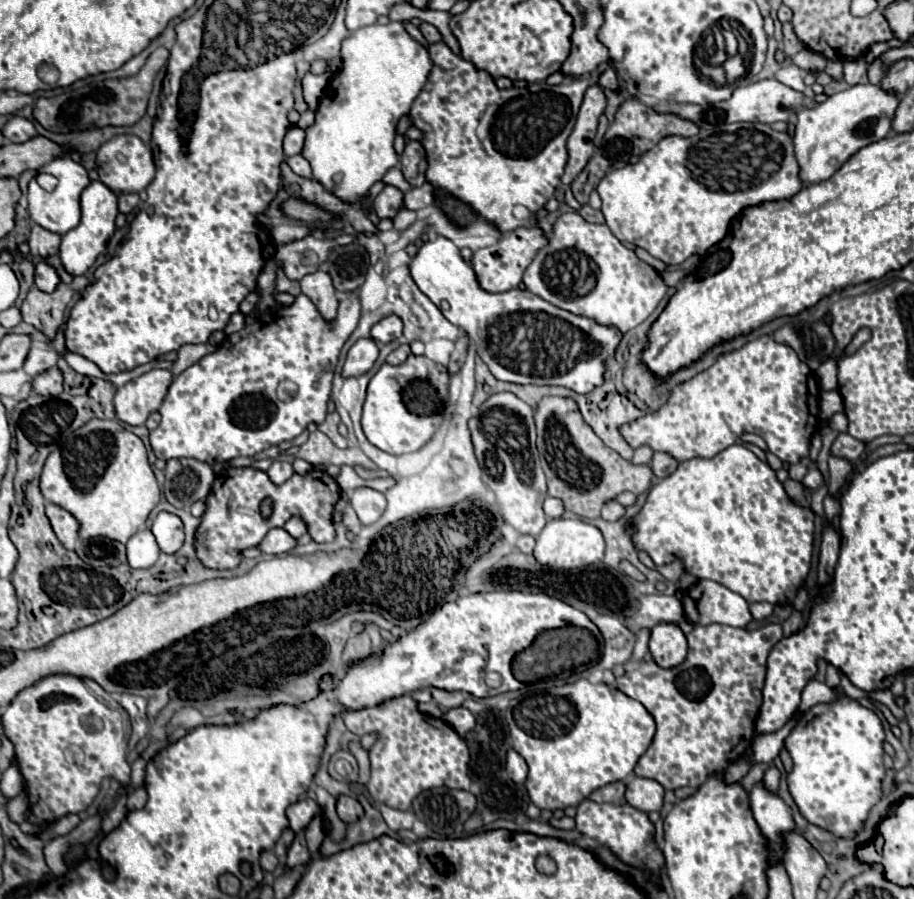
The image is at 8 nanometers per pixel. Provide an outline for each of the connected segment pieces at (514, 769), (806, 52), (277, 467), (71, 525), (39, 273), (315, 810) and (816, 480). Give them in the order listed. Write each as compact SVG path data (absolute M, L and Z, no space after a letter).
M508 751L508 761L506 761L506 771L510 773L510 779L516 784L522 784L526 781L528 775L528 765L526 761L516 753L516 751Z
M802 49L800 53L796 53L792 57L792 63L798 65L800 69L812 71L812 73L818 73L818 71L822 71L826 67L826 59L820 53L814 53L810 49Z
M274 461L272 463L272 467L268 469L268 477L270 477L270 481L274 483L274 485L282 485L284 481L288 481L290 477L294 475L294 469L292 469L292 465L288 463L288 461Z
M46 503L46 517L50 519L50 525L52 525L58 541L66 549L74 549L74 543L78 541L78 521L54 503Z
M38 261L36 263L36 275L34 275L34 283L40 291L44 293L54 293L56 287L60 285L60 277L56 273L56 269L46 263L46 261Z
M304 799L304 801L298 801L294 805L290 805L290 809L286 809L286 817L290 821L290 829L294 833L300 833L310 821L314 815L320 813L320 807L316 801L312 799Z
M812 465L812 467L808 469L806 477L802 479L802 485L804 485L806 489L810 489L810 491L814 491L814 489L818 489L818 487L822 485L822 473L818 471L816 465Z

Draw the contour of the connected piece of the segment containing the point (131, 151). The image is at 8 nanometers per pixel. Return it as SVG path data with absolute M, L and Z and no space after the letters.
M116 135L110 141L106 141L100 149L98 149L98 175L100 181L104 185L108 185L110 189L114 189L116 193L140 193L148 187L148 183L154 179L154 159L152 159L152 151L142 143L140 137L136 135Z

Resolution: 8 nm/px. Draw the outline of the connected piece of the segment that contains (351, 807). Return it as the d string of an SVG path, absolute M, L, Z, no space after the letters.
M346 795L338 797L336 809L338 809L338 817L340 817L344 823L356 823L356 821L364 815L364 809L362 809L362 805L358 803L358 799L346 797Z

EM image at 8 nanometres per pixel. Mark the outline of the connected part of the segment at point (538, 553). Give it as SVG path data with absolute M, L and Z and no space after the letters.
M552 519L546 523L542 533L536 537L534 557L542 565L556 569L582 569L604 557L604 537L598 527L582 519Z

